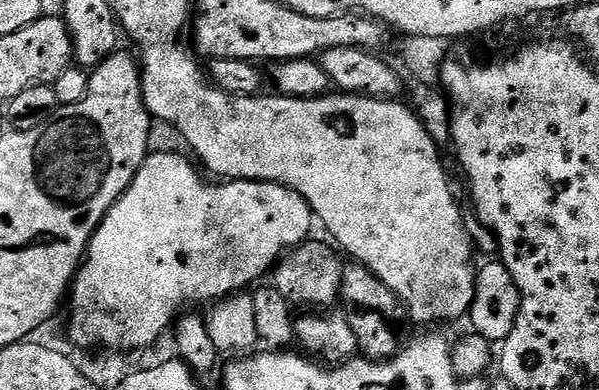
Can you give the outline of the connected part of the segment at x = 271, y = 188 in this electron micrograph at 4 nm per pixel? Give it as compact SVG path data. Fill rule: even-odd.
M158 150L152 151L150 155L147 157L147 161L143 163L141 166L141 170L135 175L135 178L131 185L129 186L129 190L125 192L125 194L116 202L116 204L109 210L109 214L106 218L99 224L99 229L95 232L94 239L91 240L90 247L87 248L86 257L73 281L73 287L69 292L69 304L71 300L71 322L69 321L69 337L72 343L75 346L87 348L90 344L101 344L97 346L102 346L107 350L138 350L143 349L148 346L152 346L158 342L159 337L168 331L179 320L181 313L186 309L186 304L207 304L210 305L212 302L218 302L220 300L226 300L228 296L233 296L239 293L242 293L244 290L250 289L247 288L250 284L255 284L259 279L262 278L263 275L270 273L272 269L274 269L275 265L279 263L280 260L283 259L284 255L291 251L292 248L296 248L297 245L303 243L304 240L308 239L312 235L311 232L311 224L313 225L313 213L308 206L306 200L301 198L301 194L293 193L291 196L283 196L284 190L287 188L286 184L267 184L263 180L229 180L226 182L215 183L210 179L203 180L204 173L200 171L198 167L194 168L193 165L190 164L189 161L186 160L183 156L178 156L175 152L158 152Z

